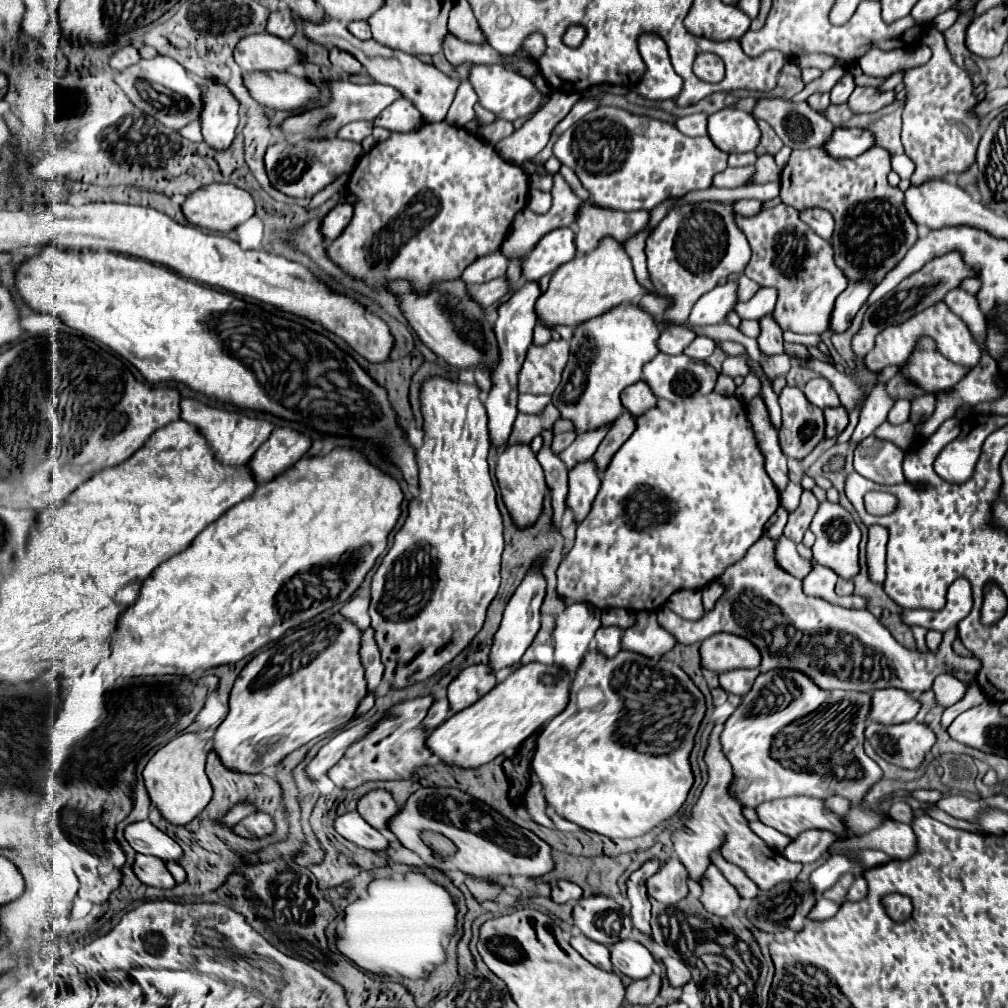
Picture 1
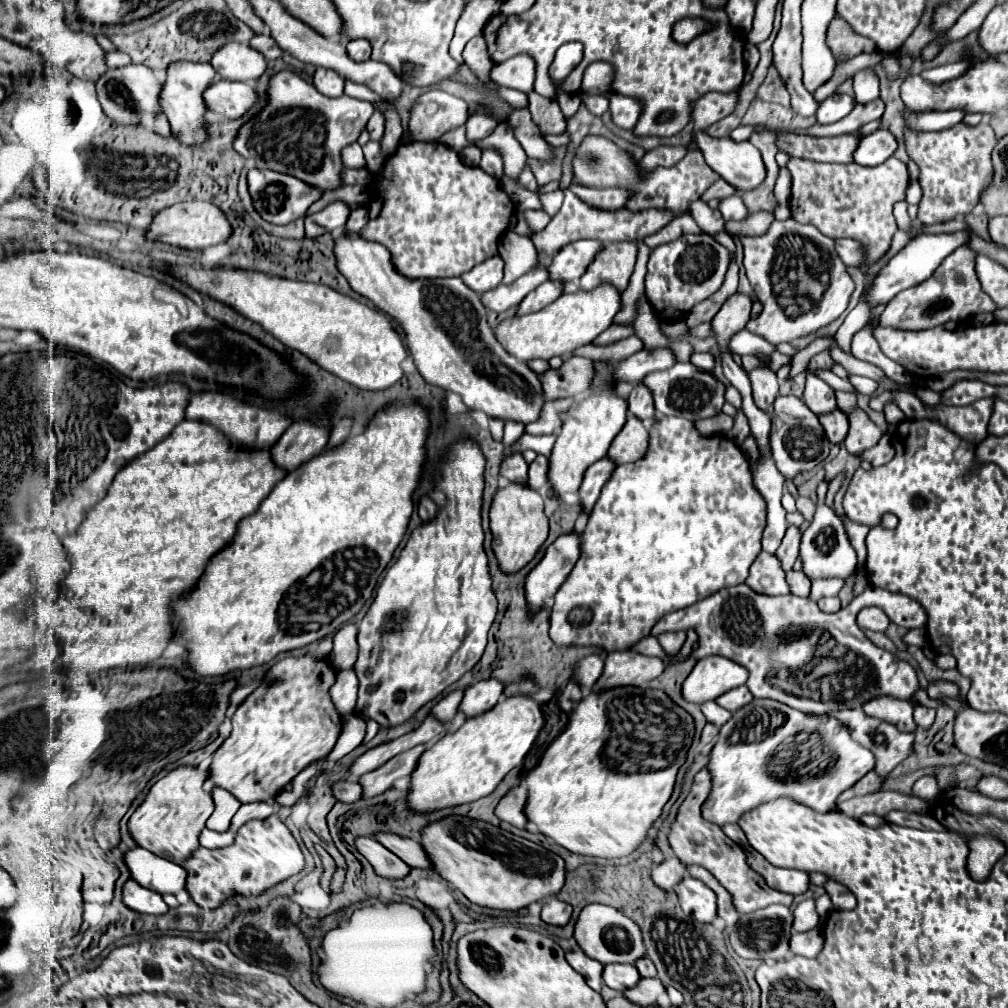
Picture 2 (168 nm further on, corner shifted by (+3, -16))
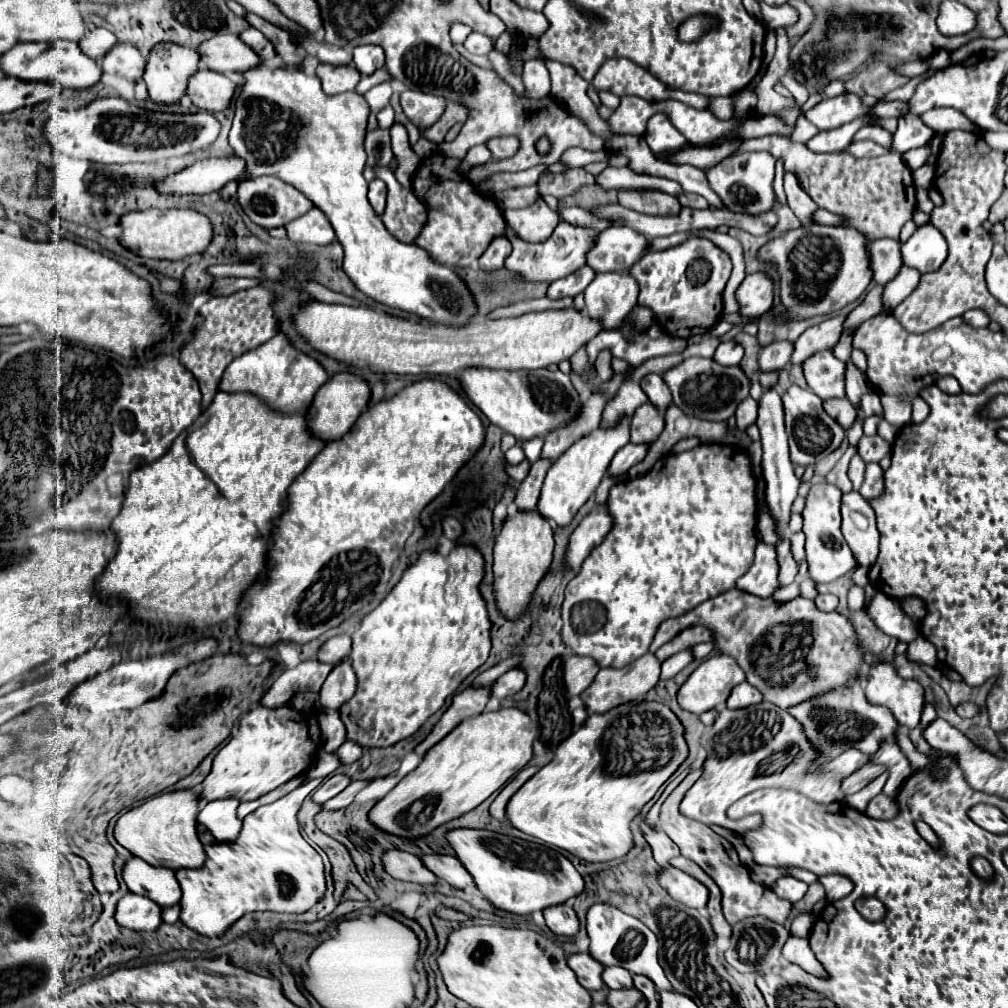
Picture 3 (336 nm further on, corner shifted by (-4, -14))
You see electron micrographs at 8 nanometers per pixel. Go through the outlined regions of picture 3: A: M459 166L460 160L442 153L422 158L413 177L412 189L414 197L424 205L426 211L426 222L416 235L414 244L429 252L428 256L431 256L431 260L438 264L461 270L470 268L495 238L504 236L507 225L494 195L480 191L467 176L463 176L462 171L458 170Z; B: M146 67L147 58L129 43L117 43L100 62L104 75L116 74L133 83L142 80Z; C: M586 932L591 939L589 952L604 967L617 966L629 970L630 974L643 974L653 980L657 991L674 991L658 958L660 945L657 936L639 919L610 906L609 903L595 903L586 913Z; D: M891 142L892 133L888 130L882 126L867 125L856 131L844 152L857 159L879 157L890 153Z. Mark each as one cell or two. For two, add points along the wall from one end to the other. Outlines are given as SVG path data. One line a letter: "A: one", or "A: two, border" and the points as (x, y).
A: one
B: one
C: one
D: two, border (853, 141), (870, 139), (888, 148)

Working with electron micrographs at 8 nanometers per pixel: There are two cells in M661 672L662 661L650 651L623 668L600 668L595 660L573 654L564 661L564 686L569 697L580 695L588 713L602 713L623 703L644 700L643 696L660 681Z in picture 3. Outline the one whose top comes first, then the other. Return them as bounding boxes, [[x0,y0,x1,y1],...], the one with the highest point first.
[[580,651,662,713],[564,655,599,697]]

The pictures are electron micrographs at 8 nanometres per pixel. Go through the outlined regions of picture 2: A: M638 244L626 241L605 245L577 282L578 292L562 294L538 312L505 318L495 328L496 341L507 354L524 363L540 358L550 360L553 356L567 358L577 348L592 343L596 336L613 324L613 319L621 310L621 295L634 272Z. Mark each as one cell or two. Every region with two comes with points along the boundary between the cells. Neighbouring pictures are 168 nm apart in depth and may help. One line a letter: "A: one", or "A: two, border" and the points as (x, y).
A: two, border (580, 289), (588, 290), (600, 283), (609, 283), (621, 293)

